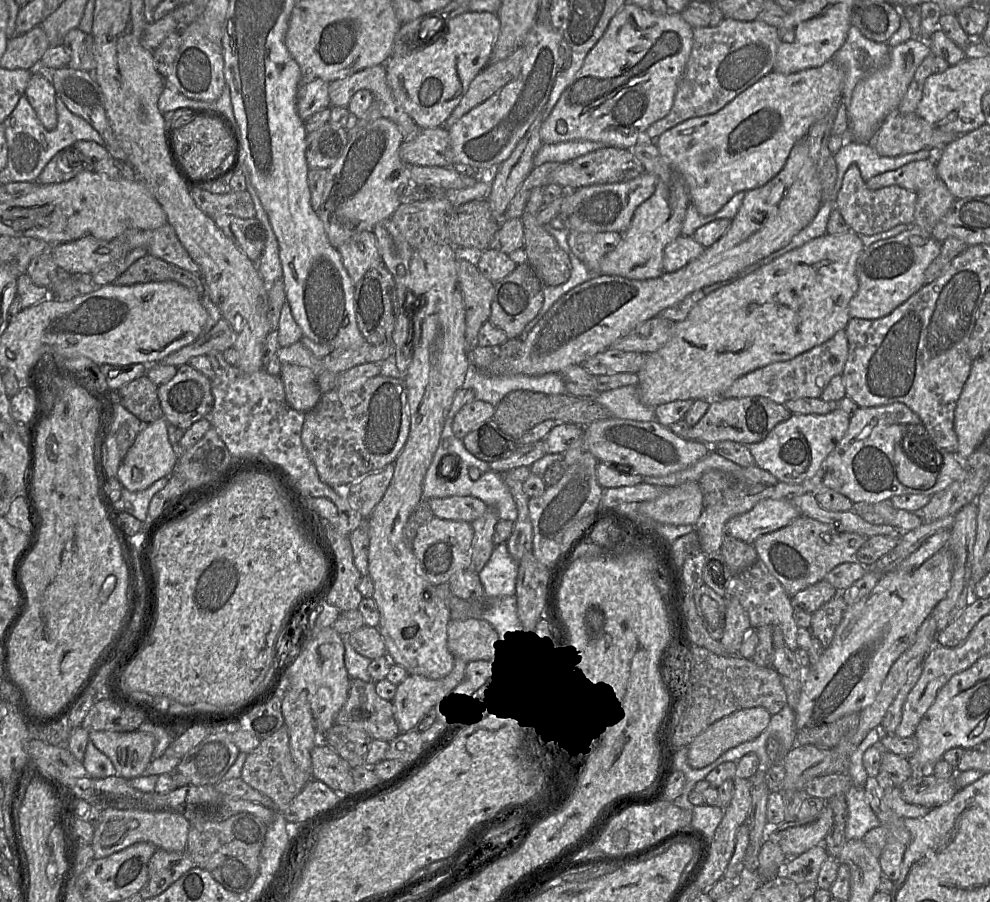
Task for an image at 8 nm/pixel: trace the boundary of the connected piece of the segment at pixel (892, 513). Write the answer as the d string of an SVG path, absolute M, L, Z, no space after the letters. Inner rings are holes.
M885 500L876 504L854 503L853 510L858 514L866 511L881 515L888 525L902 532L907 532L921 526L924 522L916 512L909 512L895 507L891 500Z

